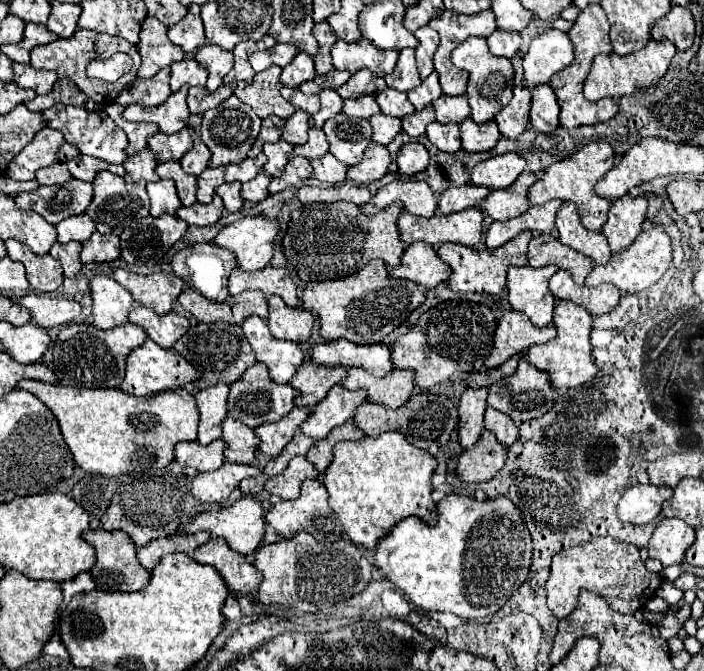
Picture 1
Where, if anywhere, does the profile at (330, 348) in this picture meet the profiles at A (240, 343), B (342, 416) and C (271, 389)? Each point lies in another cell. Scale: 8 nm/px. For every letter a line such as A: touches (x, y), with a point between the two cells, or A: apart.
A: apart
B: apart
C: apart

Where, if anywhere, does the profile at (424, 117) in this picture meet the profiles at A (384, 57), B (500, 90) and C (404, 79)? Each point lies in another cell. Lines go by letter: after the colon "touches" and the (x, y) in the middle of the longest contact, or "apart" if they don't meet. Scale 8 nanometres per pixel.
A: apart
B: apart
C: apart

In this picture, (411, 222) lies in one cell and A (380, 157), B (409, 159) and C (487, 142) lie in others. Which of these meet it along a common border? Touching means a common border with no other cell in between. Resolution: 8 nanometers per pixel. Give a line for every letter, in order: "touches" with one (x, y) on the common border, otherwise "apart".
A: apart
B: apart
C: apart

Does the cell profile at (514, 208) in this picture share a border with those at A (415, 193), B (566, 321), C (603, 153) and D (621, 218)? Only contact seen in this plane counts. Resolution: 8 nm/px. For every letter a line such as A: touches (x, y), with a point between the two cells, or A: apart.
A: apart
B: apart
C: touches (527, 191)
D: apart

